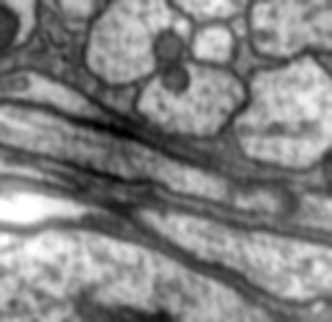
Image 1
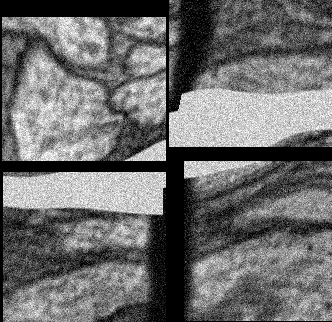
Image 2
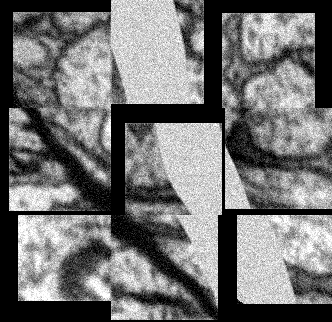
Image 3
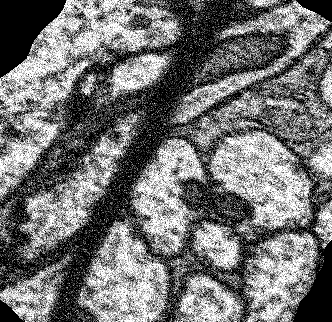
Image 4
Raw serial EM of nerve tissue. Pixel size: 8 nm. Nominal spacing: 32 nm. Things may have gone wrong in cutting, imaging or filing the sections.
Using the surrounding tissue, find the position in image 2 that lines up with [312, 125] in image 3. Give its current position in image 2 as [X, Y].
[52, 153]

